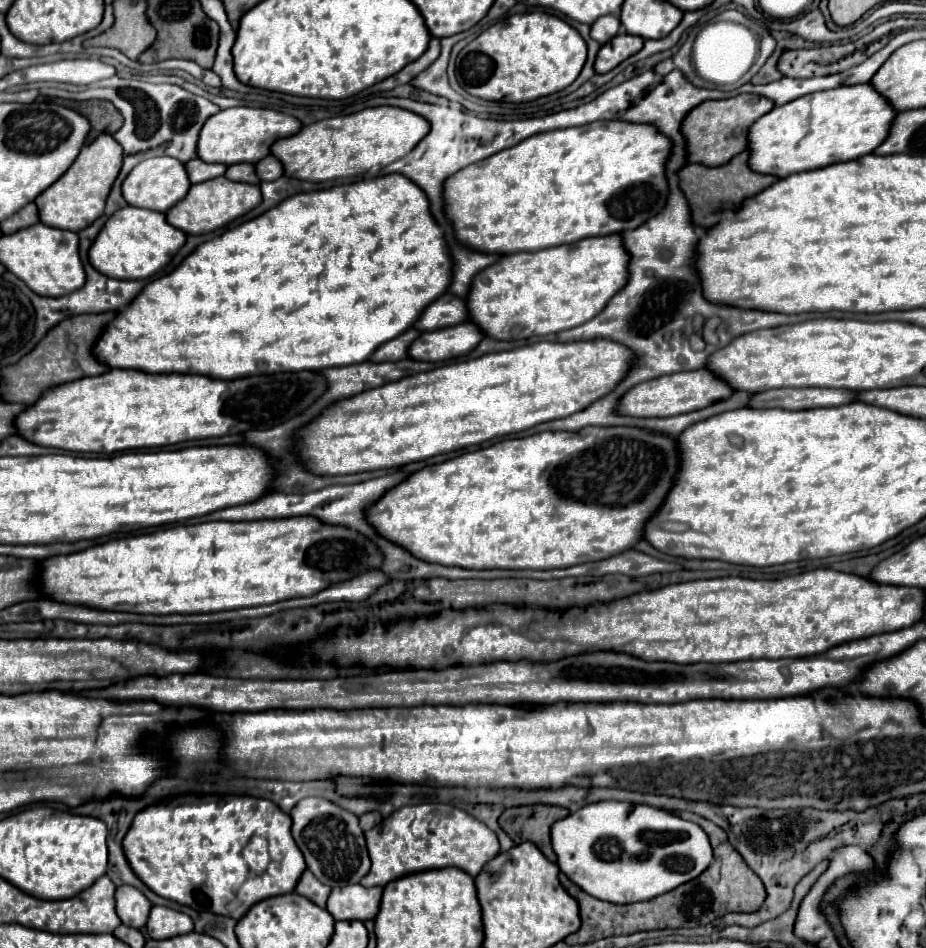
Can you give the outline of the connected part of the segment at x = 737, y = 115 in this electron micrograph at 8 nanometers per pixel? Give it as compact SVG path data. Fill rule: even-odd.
M738 94L728 100L708 100L696 106L684 120L684 136L688 142L688 162L698 162L704 166L728 164L736 154L748 150L750 126L774 108L770 98L758 94Z

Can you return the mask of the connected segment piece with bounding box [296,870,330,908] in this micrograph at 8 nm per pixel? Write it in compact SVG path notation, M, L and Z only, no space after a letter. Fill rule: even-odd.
M304 870L300 882L296 884L296 892L306 896L308 900L316 902L318 906L326 906L326 900L328 900L328 894L330 894L330 886L324 886L322 882L318 882L314 878L314 874L310 870Z

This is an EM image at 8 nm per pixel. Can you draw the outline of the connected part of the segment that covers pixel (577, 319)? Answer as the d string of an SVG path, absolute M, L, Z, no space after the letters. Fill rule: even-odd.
M620 234L594 236L538 252L502 256L496 264L476 274L466 300L470 320L486 336L498 340L512 340L516 326L520 328L520 338L530 338L588 322L588 318L604 310L612 294L618 294L630 278L630 254L620 238Z

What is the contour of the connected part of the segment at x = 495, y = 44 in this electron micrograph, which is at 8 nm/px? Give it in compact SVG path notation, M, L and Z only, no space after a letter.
M514 14L492 24L456 58L458 84L472 96L494 102L530 102L570 86L586 62L586 42L568 22L546 14Z

